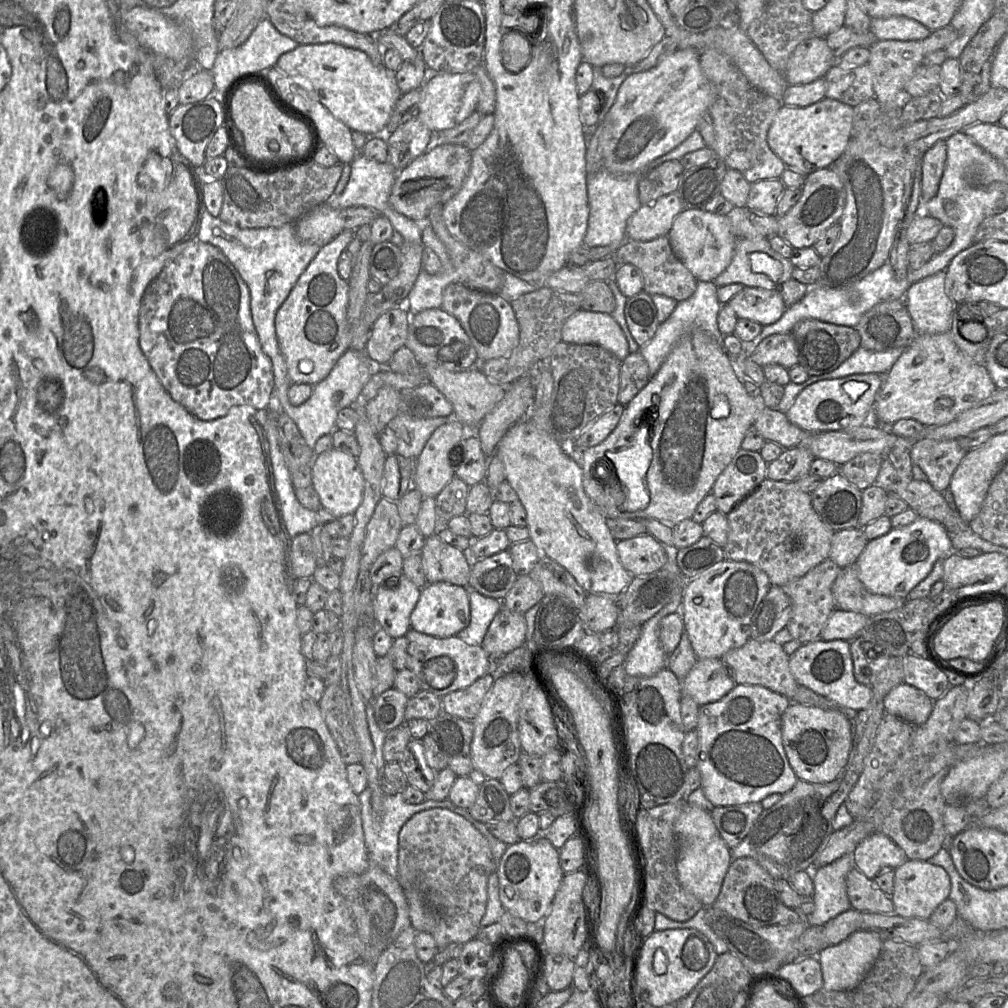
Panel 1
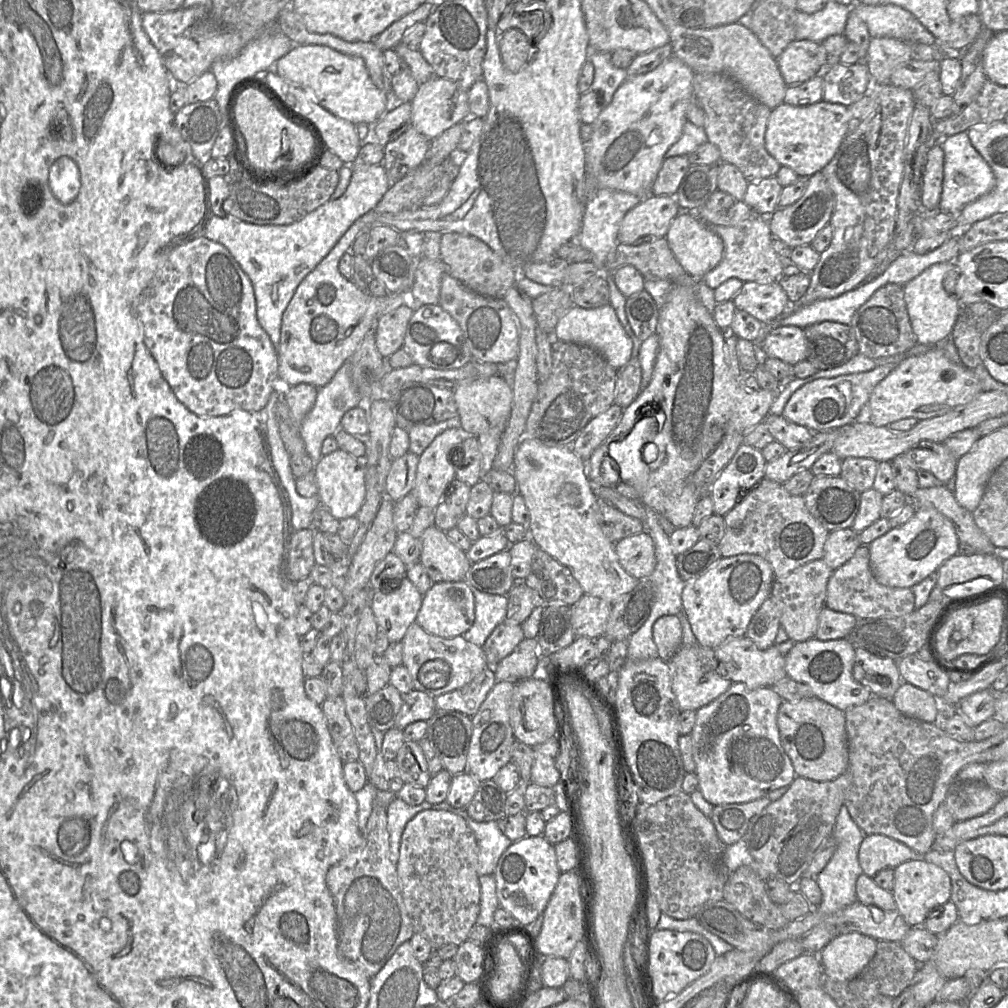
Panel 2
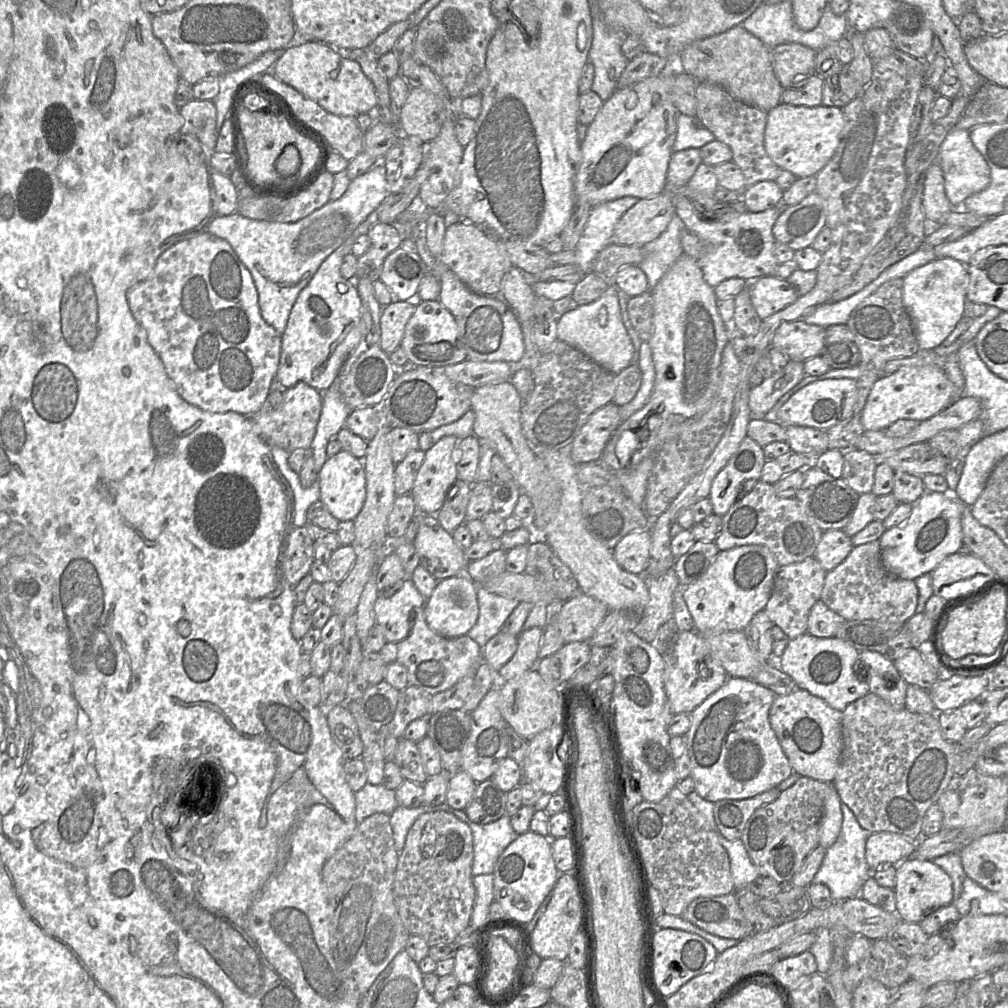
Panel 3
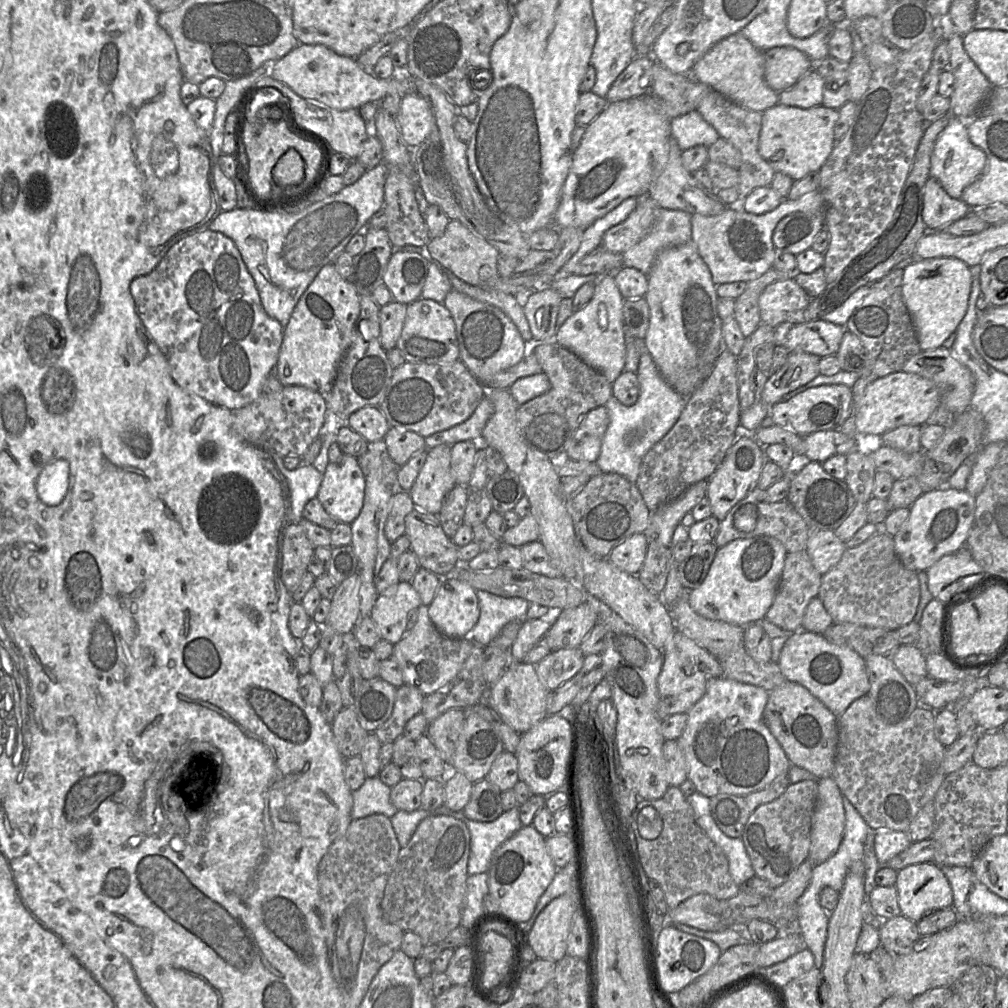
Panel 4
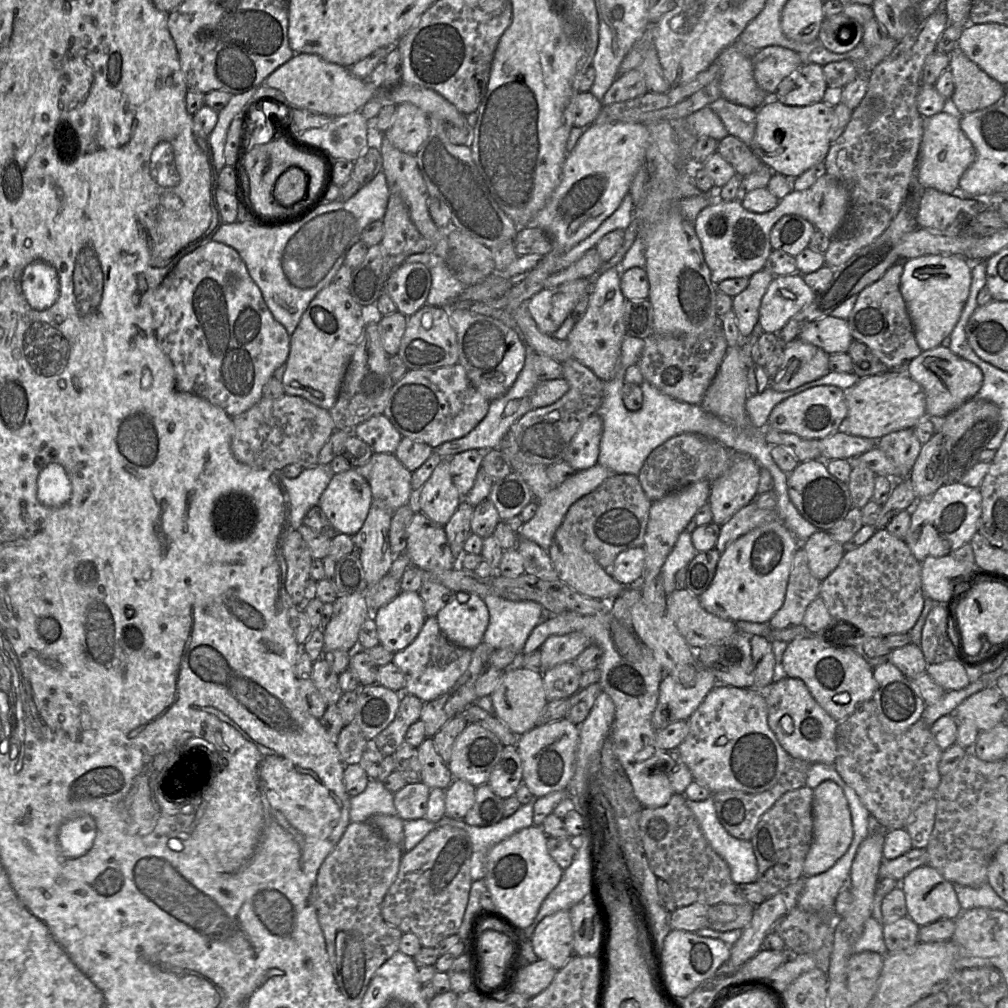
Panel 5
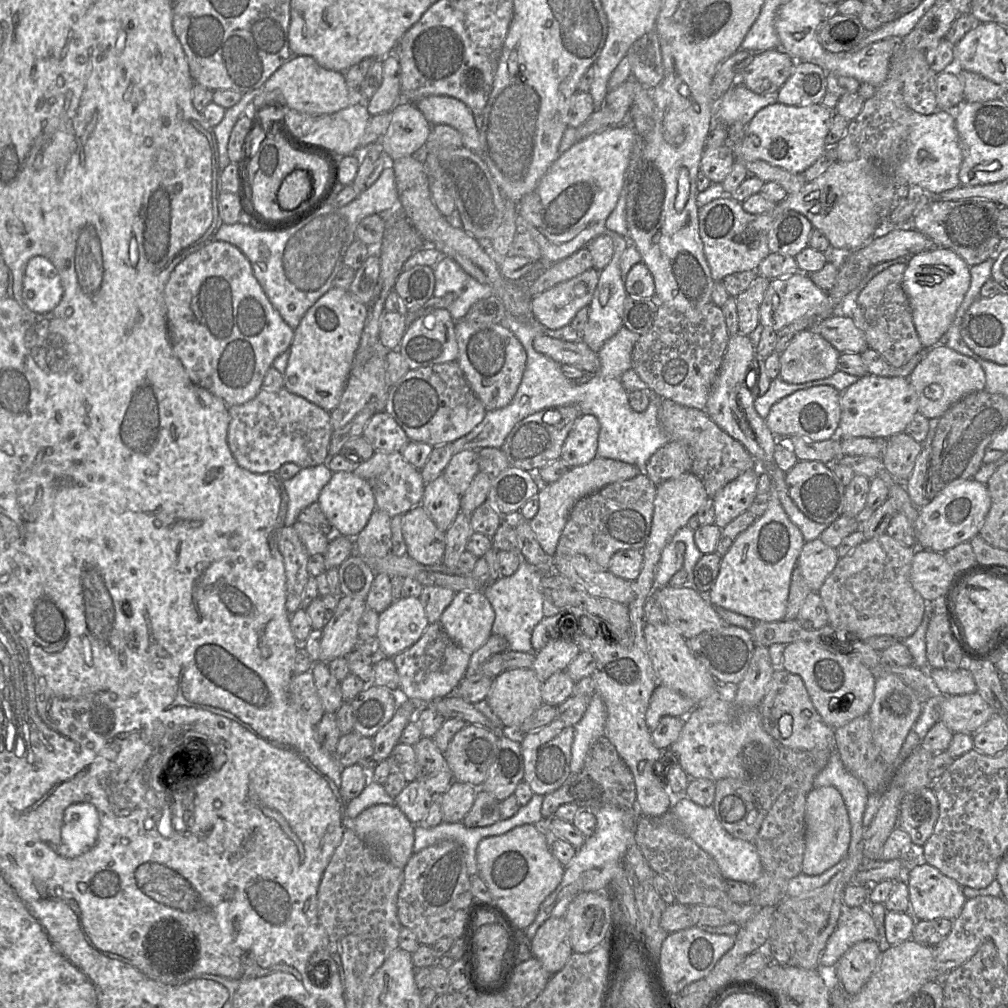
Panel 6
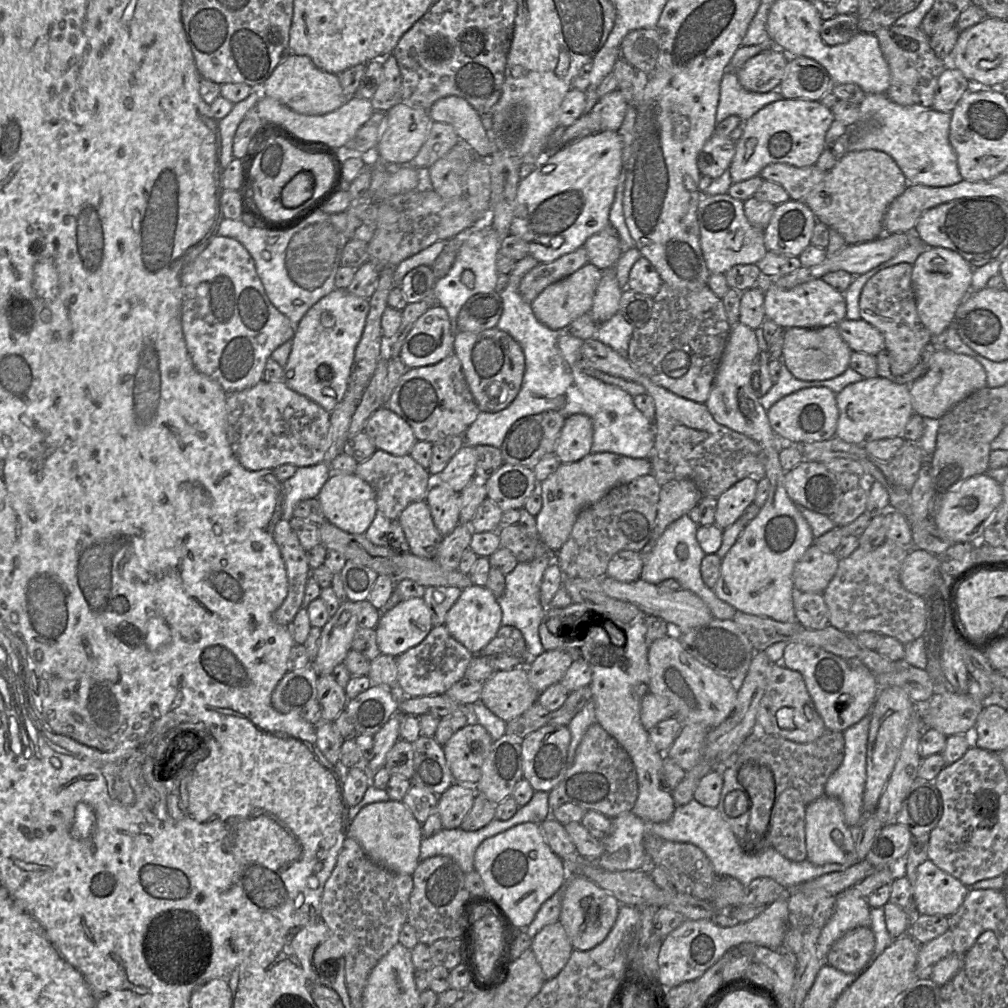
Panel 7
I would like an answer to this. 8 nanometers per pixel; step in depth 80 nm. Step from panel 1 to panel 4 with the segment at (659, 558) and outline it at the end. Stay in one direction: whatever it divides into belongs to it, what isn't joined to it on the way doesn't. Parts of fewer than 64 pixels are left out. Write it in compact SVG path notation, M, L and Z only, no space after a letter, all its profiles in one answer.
M638 533L614 547L607 559L620 570L637 575L645 560L647 548L646 536Z

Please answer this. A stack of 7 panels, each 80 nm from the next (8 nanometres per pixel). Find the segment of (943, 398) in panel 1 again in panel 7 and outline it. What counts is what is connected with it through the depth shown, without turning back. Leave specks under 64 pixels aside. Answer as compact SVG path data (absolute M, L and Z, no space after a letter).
M878 376L847 385L836 394L836 404L839 417L835 437L856 445L901 437L904 427L914 414L909 385L898 384Z

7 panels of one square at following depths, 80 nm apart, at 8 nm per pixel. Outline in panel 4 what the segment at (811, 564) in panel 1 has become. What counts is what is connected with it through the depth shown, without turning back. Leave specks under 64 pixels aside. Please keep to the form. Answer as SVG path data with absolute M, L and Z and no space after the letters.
M756 487L736 503L720 521L713 543L717 548L721 548L736 539L769 536L781 542L787 553L794 553L805 551L811 531L787 499L781 502L768 502L765 490Z

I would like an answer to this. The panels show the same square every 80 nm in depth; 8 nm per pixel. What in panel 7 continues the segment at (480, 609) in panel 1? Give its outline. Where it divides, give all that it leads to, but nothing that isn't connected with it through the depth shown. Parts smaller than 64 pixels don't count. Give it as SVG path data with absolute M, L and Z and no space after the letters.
M539 557L527 563L518 563L514 570L505 576L505 591L497 598L502 611L501 625L513 626L521 631L526 642L526 658L536 658L545 651L539 636L539 626L547 608L543 607L540 602L540 587L544 572L553 562L553 557Z

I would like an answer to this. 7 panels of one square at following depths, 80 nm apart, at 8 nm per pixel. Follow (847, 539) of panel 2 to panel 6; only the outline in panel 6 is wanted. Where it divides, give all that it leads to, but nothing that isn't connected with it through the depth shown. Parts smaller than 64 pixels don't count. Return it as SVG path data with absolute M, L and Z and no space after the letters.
M820 538L804 543L797 566L812 592L818 593L839 559L836 549L824 544Z

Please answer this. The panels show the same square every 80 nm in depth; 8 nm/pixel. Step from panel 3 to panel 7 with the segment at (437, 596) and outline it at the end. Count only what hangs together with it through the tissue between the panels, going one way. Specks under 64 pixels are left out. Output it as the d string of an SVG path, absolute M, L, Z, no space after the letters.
M471 585L464 590L448 611L445 627L450 635L472 655L478 655L496 636L501 625L502 611L497 597L486 587Z

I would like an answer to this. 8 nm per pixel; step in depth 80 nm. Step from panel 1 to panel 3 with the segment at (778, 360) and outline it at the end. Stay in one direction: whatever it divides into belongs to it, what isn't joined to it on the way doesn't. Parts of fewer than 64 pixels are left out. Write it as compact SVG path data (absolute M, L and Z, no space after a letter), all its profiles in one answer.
M798 320L782 323L772 338L771 347L785 353L792 361L805 362L820 356L824 340L824 327Z

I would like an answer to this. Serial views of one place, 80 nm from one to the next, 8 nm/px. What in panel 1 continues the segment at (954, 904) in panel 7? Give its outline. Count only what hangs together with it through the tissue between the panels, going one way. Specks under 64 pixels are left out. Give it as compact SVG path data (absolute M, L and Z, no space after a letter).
M907 859L894 869L894 892L891 896L895 913L905 918L929 919L935 909L949 898L950 876L946 870L929 861Z

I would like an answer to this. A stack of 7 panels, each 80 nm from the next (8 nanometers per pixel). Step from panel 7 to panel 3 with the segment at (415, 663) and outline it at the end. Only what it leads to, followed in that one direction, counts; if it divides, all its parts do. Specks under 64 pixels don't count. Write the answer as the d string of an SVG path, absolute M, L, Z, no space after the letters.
M423 609L417 613L408 637L396 644L396 661L406 668L409 685L418 687L431 696L453 687L482 658L482 648L467 635L445 638L430 629Z

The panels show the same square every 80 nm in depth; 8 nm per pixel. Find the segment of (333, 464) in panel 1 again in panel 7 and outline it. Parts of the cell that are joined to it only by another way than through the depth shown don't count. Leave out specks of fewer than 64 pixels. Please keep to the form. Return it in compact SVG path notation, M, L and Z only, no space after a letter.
M333 472L321 488L317 499L326 520L352 534L364 534L377 514L375 491L356 474Z

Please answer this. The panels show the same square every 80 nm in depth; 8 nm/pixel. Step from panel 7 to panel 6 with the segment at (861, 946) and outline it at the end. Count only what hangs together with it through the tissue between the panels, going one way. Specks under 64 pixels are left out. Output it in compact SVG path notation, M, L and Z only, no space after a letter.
M872 940L854 944L837 962L835 969L840 985L847 996L857 994L875 972L882 951Z

